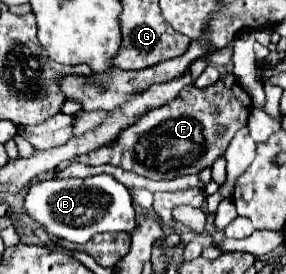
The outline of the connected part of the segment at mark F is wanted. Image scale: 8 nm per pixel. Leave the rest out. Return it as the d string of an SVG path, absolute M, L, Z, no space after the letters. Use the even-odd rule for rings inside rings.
M224 74L216 84L202 90L190 84L174 102L170 102L170 106L150 110L150 114L144 114L134 126L130 126L130 130L124 130L116 142L81 155L78 162L90 166L112 164L152 180L172 180L184 174L198 174L224 156L234 134L248 124L250 108L252 100L234 74ZM218 126L226 128L222 136L216 134Z

